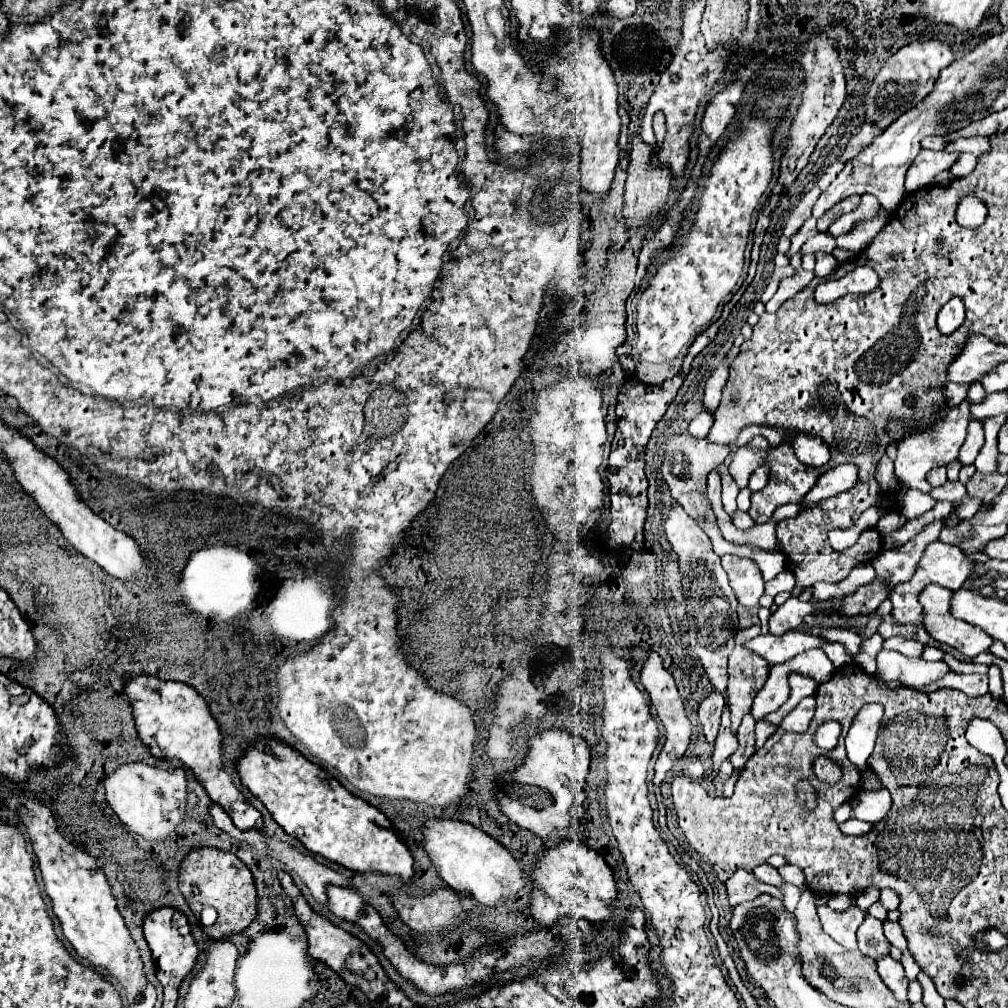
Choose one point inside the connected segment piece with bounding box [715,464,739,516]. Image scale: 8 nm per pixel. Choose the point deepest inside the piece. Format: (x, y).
(730, 490)

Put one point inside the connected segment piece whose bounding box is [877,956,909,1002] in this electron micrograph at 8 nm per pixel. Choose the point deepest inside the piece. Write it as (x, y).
(891, 971)

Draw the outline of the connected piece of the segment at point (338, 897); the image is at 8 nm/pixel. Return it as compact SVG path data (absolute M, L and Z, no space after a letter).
M329 886L327 888L327 896L329 896L329 910L335 912L337 916L359 924L359 906L365 904L359 898L359 892L355 888L337 888L337 886Z

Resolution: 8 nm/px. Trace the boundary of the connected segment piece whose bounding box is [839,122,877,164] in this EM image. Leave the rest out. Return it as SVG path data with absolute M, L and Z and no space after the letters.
M865 122L863 126L861 126L861 130L849 140L849 144L847 144L847 148L843 150L843 154L839 156L839 160L843 162L843 164L847 164L851 158L855 158L873 138L877 136L877 128L871 124L871 122Z

